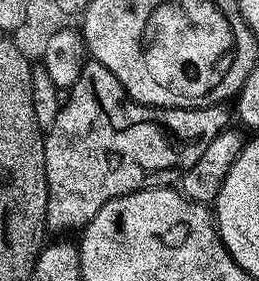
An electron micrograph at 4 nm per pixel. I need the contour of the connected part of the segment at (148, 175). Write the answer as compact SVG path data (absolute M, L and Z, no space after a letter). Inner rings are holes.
M93 58L87 59L84 70L80 70L80 78L76 78L76 82L68 89L67 96L70 97L67 100L65 97L61 101L56 114L56 122L52 122L52 126L45 129L44 132L44 170L46 171L46 181L48 182L46 227L51 233L70 232L73 228L75 230L85 228L86 223L100 210L100 206L112 202L112 198L120 198L124 194L132 194L145 188L164 188L181 181L182 173L187 172L192 166L196 166L196 162L200 159L200 154L204 154L204 150L208 150L208 145L212 143L212 138L216 138L231 127L231 109L229 112L226 106L222 104L213 104L207 108L157 108L151 104L136 102L124 90L124 86L120 86L116 74L112 74L112 70L108 70L102 63Z

